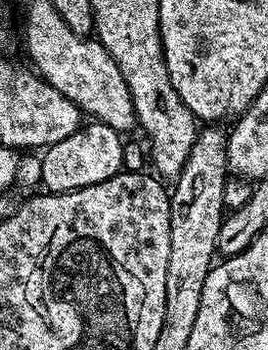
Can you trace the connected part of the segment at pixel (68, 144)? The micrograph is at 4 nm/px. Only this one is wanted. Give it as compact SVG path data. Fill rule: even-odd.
M92 121L79 127L73 135L58 141L44 149L40 157L42 162L42 187L52 194L63 194L65 191L75 191L91 187L103 180L112 178L122 171L124 162L124 139L113 128L104 122Z

